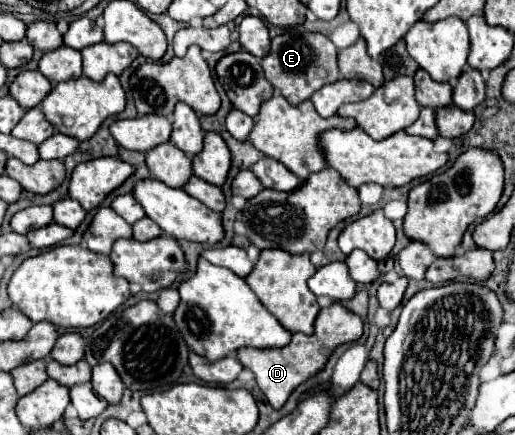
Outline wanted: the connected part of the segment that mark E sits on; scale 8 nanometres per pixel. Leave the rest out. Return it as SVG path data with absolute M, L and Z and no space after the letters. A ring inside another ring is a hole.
M285 30L283 34L275 36L271 40L269 54L261 58L261 68L265 72L265 78L269 78L271 86L279 90L287 98L289 104L299 104L303 100L309 100L313 92L317 92L323 84L339 80L337 48L327 36L319 32ZM319 68L325 70L325 76L319 74Z

